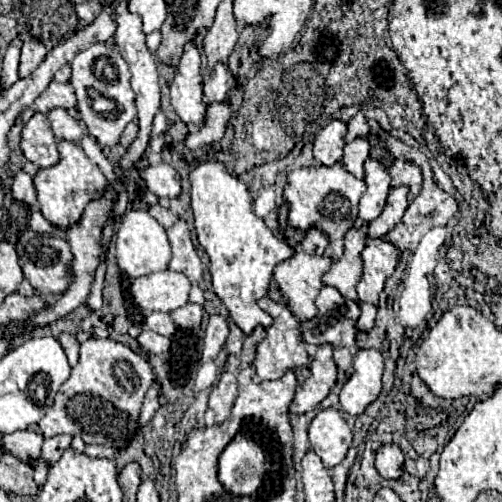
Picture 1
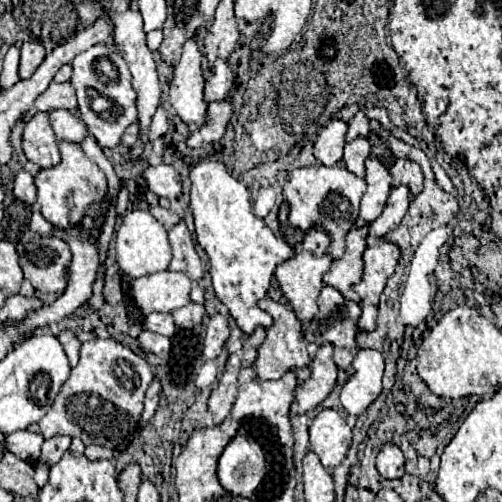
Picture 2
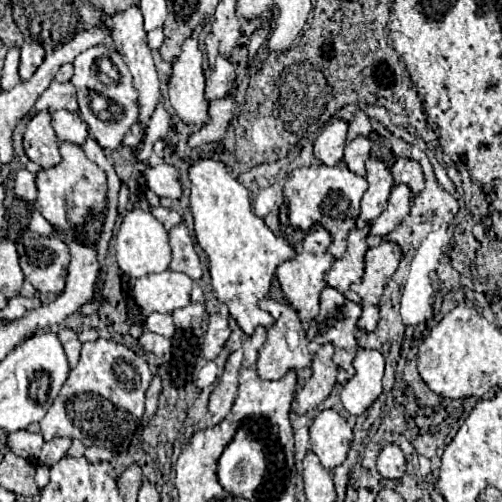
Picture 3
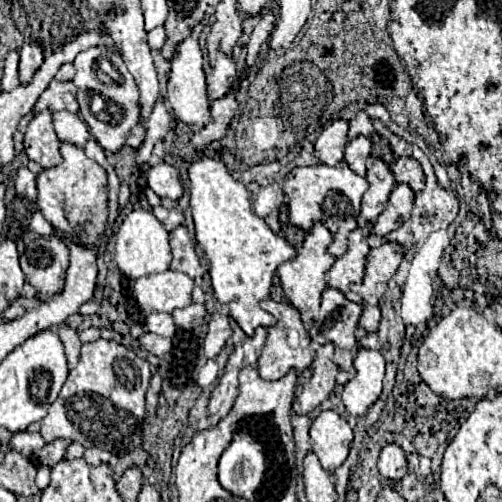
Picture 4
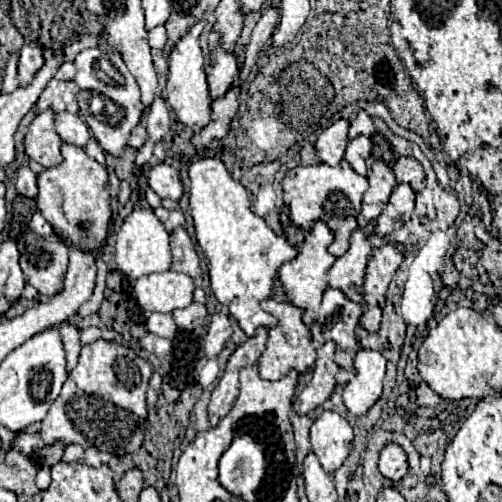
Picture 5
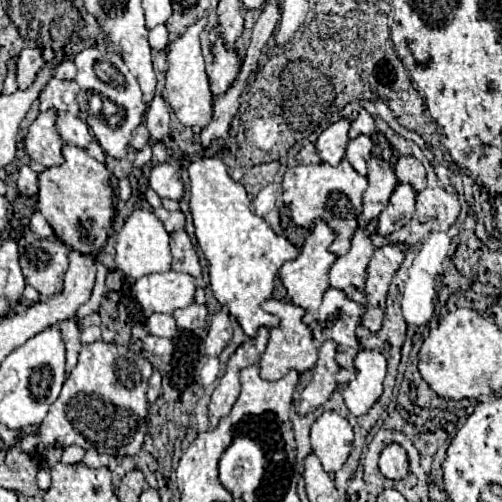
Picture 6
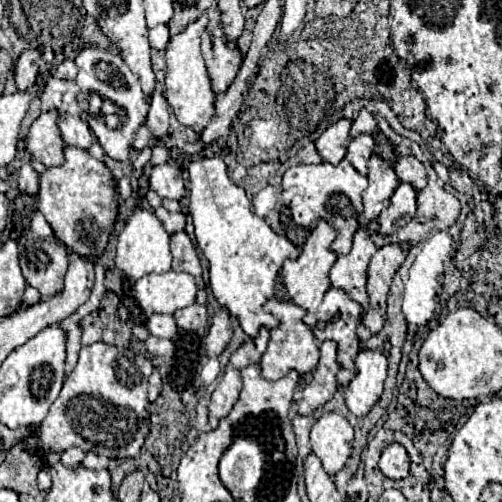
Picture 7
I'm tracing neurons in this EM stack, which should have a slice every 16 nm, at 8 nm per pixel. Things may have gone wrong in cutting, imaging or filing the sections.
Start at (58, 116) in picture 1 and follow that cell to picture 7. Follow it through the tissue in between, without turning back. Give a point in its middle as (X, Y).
(76, 133)

